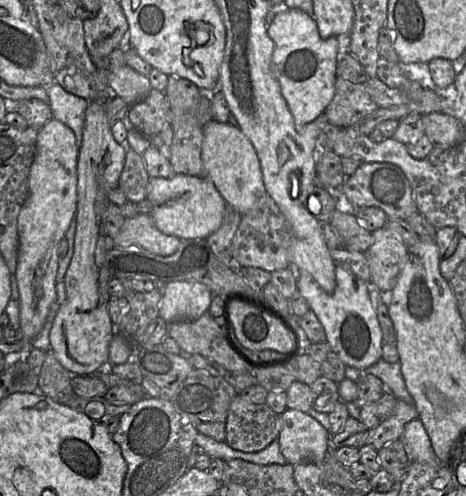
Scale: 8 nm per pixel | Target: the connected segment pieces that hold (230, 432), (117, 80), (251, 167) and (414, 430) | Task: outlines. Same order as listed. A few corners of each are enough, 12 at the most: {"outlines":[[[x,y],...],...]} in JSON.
{"outlines":[[[237,395],[225,442],[259,452],[278,437],[280,415]],[[128,65],[112,70],[113,96],[129,105],[152,89],[148,77]],[[238,126],[202,131],[206,176],[241,215],[266,193],[260,160]],[[419,418],[401,440],[410,462],[446,465],[436,456]]]}

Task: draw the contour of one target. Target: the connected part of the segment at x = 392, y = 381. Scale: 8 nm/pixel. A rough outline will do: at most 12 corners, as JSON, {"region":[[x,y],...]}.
{"region":[[380,359],[360,370],[382,380],[397,400],[413,403],[399,361]]}

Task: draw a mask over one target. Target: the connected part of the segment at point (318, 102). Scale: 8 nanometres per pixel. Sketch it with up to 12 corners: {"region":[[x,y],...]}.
{"region":[[300,9],[267,33],[282,96],[301,129],[335,92],[338,39]]}

